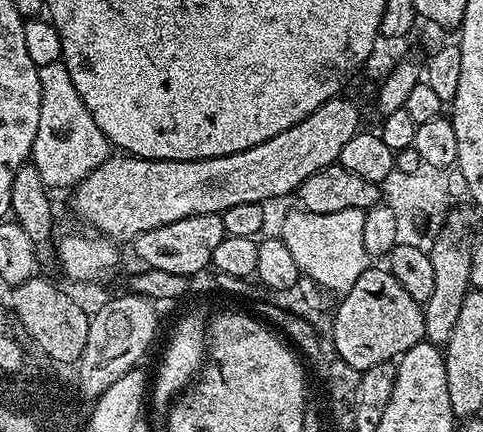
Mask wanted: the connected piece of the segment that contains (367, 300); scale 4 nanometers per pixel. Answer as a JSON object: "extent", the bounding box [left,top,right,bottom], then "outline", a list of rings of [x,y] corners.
{"extent":[330,265,426,373],"outline":[[[379,265],[368,266],[367,271],[361,273],[357,281],[353,281],[351,288],[340,299],[343,300],[340,301],[339,308],[335,311],[335,324],[331,327],[330,338],[335,344],[335,352],[353,370],[362,373],[373,365],[398,360],[400,355],[413,349],[413,345],[424,342],[426,333],[423,320],[424,308],[417,301],[413,301],[413,297],[409,297],[409,293],[405,293],[401,285],[397,285],[397,277],[393,277],[390,270],[383,268],[382,271]]]}

